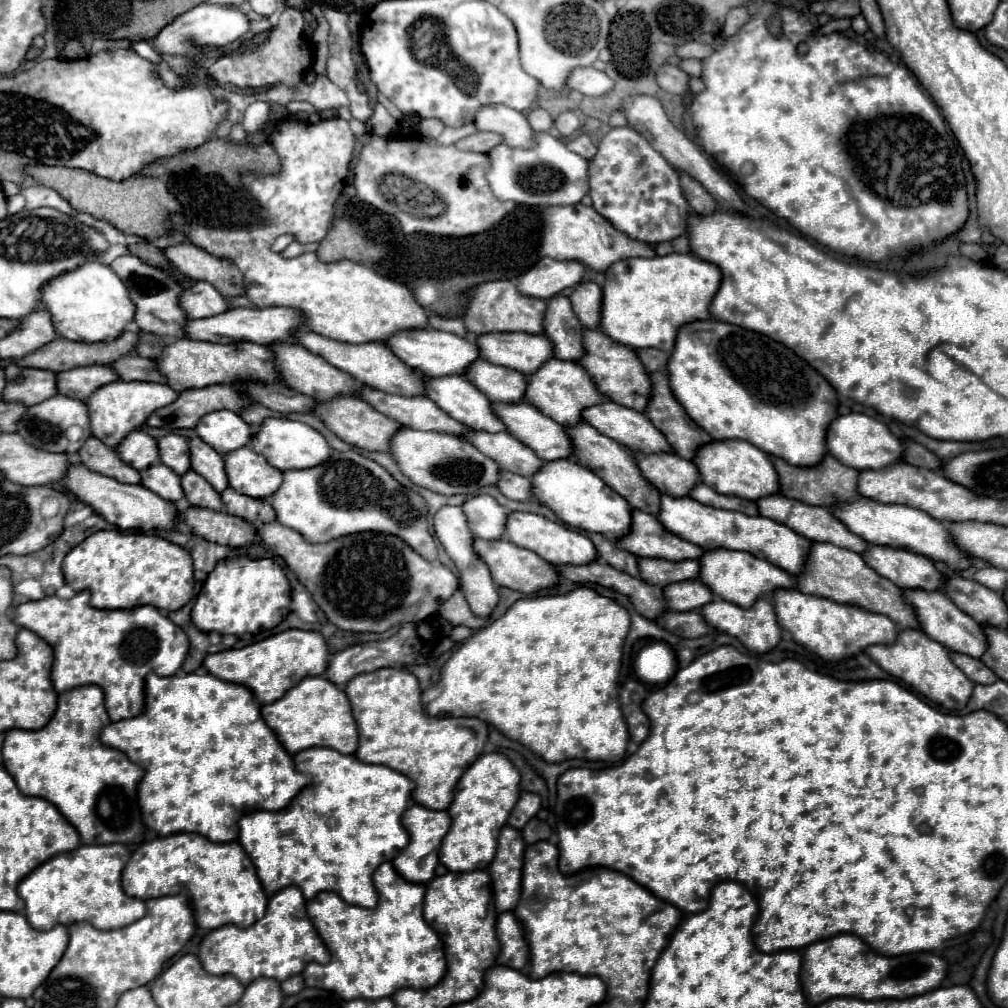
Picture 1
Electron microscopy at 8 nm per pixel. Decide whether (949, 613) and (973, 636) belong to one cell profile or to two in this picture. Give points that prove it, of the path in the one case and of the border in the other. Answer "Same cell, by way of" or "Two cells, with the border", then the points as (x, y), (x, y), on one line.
Same cell, by way of (963, 621)

